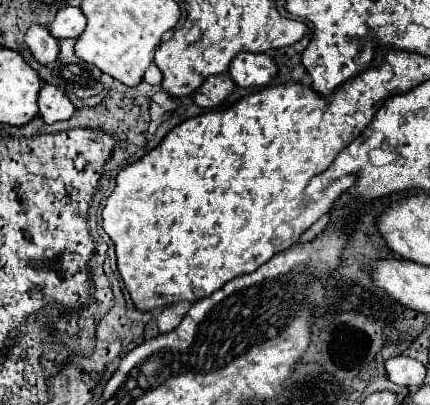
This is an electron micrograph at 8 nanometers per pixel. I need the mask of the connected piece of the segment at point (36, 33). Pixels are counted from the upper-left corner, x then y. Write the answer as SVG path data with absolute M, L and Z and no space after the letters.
M33 25L25 35L25 43L27 43L31 55L41 65L53 63L57 59L57 55L59 55L59 41L43 25Z

